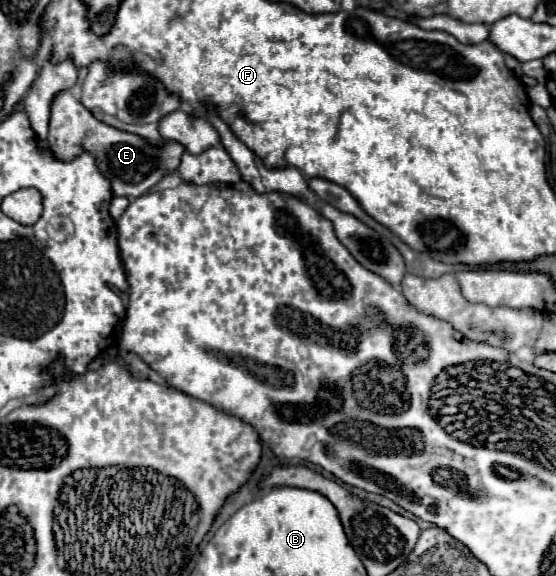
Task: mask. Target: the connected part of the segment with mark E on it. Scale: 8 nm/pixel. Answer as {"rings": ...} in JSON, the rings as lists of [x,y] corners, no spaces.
{"rings":[[[61,91],[53,101],[47,143],[53,153],[61,157],[61,161],[65,161],[65,157],[73,157],[73,153],[81,153],[81,149],[89,149],[97,157],[97,165],[105,169],[105,177],[113,181],[113,193],[125,197],[141,197],[163,177],[177,171],[185,153],[185,147],[177,141],[163,141],[161,145],[151,145],[139,135],[115,129],[99,121],[69,91]]]}

